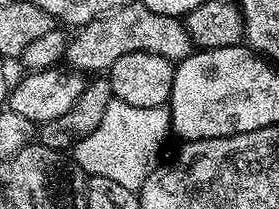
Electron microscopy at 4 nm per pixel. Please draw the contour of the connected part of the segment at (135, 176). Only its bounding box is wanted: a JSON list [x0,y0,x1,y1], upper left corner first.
[73,98,171,190]

